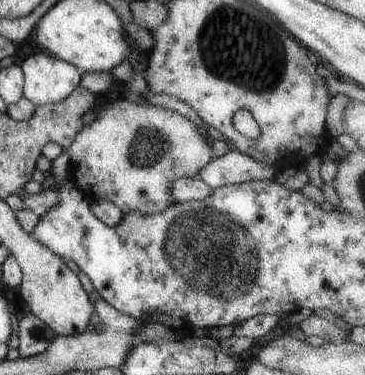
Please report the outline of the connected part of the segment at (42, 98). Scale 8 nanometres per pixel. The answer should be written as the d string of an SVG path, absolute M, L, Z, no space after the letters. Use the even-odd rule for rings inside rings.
M33 52L21 62L23 73L22 97L26 98L34 107L51 104L65 98L79 84L82 71L64 60L55 58L48 52Z

